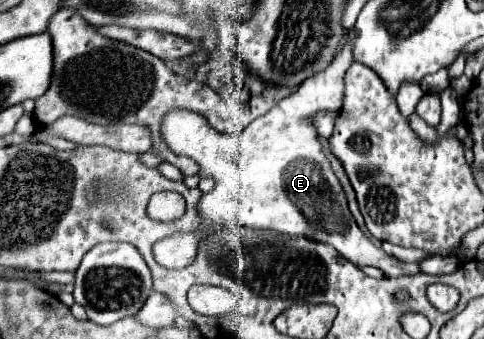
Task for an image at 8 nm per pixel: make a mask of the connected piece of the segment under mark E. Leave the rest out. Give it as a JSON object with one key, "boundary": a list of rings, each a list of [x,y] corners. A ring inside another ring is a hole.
{"boundary":[[[347,40],[339,56],[323,72],[307,78],[297,92],[283,98],[267,114],[253,120],[241,134],[219,134],[197,112],[169,110],[165,114],[161,122],[163,142],[169,146],[171,152],[193,158],[201,168],[199,176],[213,178],[215,186],[209,194],[206,193],[201,198],[199,210],[205,216],[205,224],[197,234],[175,234],[153,246],[155,260],[161,266],[181,270],[191,266],[197,268],[195,262],[213,260],[213,242],[209,241],[208,236],[201,240],[201,236],[209,234],[213,228],[221,228],[220,230],[227,232],[279,232],[303,236],[315,242],[327,242],[353,264],[361,268],[375,266],[383,270],[389,278],[413,276],[421,272],[417,264],[407,264],[393,256],[387,256],[381,248],[373,246],[371,240],[357,228],[355,218],[347,208],[343,188],[337,182],[325,154],[321,152],[317,132],[303,122],[303,118],[311,112],[339,110],[343,76],[351,62],[353,58]],[[199,240],[206,247],[201,249]]]}

